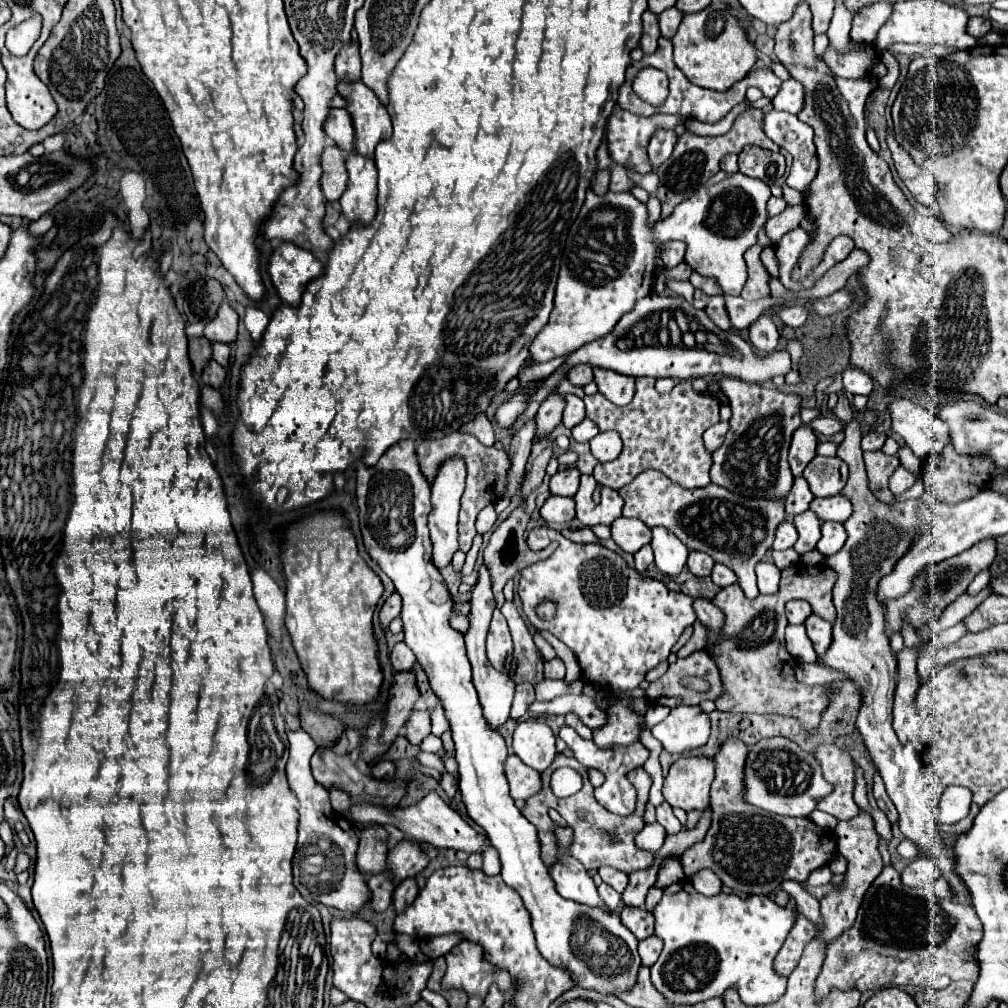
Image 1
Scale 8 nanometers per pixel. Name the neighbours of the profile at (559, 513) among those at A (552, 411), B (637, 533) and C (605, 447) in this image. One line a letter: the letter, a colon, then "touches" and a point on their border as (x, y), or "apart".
A: apart
B: apart
C: apart

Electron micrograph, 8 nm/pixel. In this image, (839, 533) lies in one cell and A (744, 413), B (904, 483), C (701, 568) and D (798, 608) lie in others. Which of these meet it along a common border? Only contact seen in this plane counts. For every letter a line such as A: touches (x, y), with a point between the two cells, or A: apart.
A: apart
B: apart
C: apart
D: apart

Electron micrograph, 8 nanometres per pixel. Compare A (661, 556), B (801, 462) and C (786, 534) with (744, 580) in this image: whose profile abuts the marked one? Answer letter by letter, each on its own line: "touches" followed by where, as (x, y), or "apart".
A: touches (674, 534)
B: apart
C: touches (774, 533)

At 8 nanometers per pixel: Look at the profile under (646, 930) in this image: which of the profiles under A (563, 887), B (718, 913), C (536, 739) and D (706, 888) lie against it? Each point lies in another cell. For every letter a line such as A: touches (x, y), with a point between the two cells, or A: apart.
A: touches (628, 928)
B: touches (653, 922)
C: apart
D: apart

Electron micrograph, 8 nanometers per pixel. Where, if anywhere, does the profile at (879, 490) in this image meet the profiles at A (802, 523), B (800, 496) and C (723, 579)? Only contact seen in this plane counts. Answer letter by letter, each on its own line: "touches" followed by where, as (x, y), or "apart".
A: apart
B: apart
C: apart

